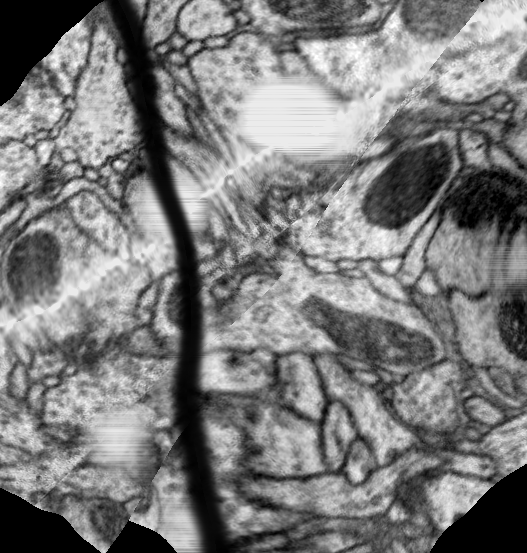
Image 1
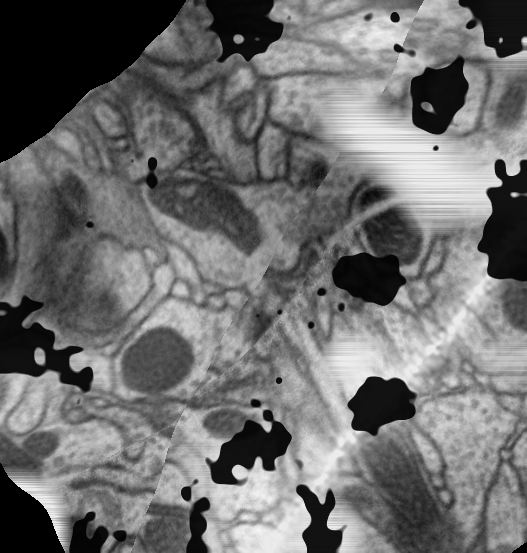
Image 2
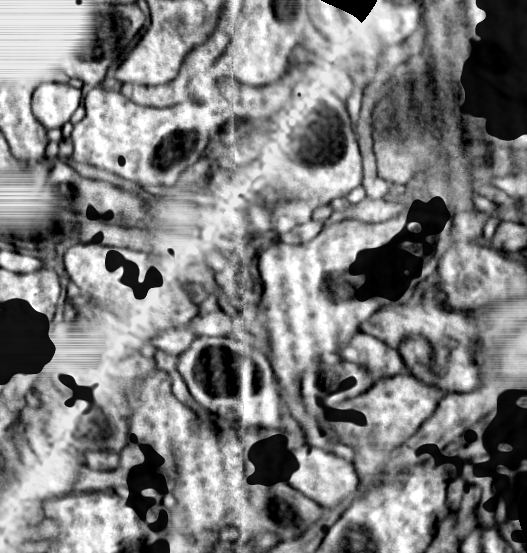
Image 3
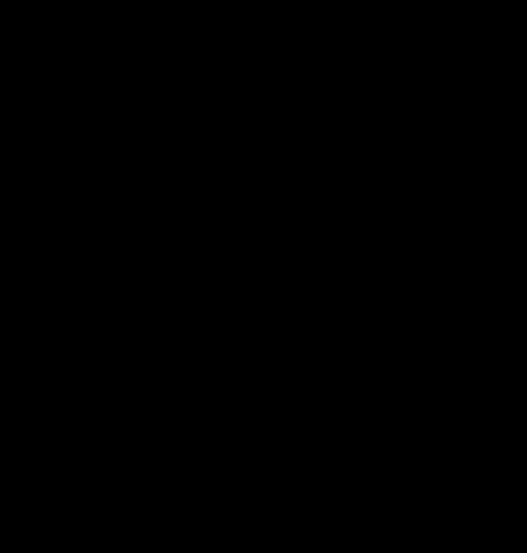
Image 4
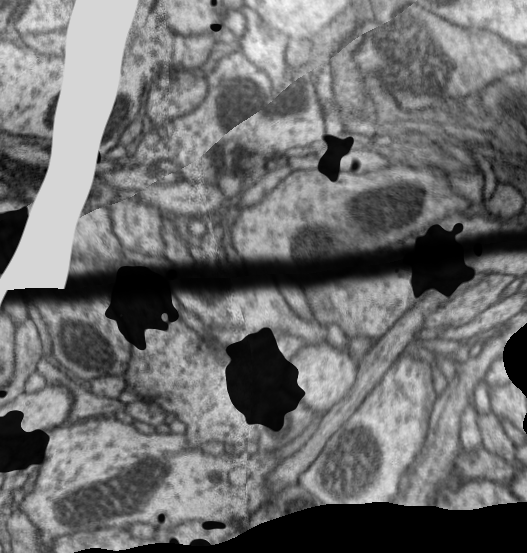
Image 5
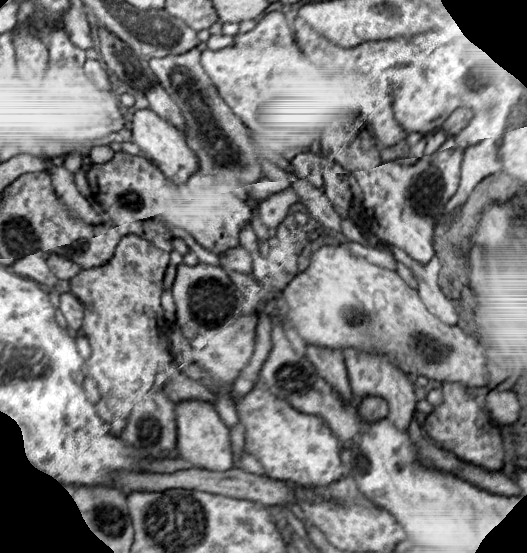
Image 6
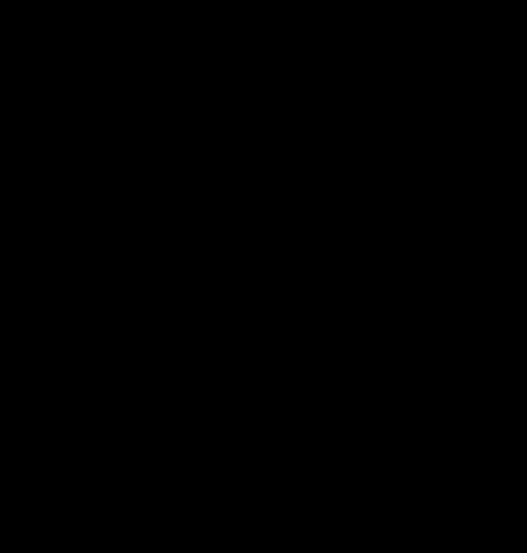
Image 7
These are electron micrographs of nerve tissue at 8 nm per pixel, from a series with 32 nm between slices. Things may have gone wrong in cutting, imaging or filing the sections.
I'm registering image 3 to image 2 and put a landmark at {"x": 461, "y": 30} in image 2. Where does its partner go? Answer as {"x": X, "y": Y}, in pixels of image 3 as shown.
{"x": 379, "y": 509}

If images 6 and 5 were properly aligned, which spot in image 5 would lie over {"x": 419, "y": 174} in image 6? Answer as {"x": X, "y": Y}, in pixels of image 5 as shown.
{"x": 223, "y": 97}

